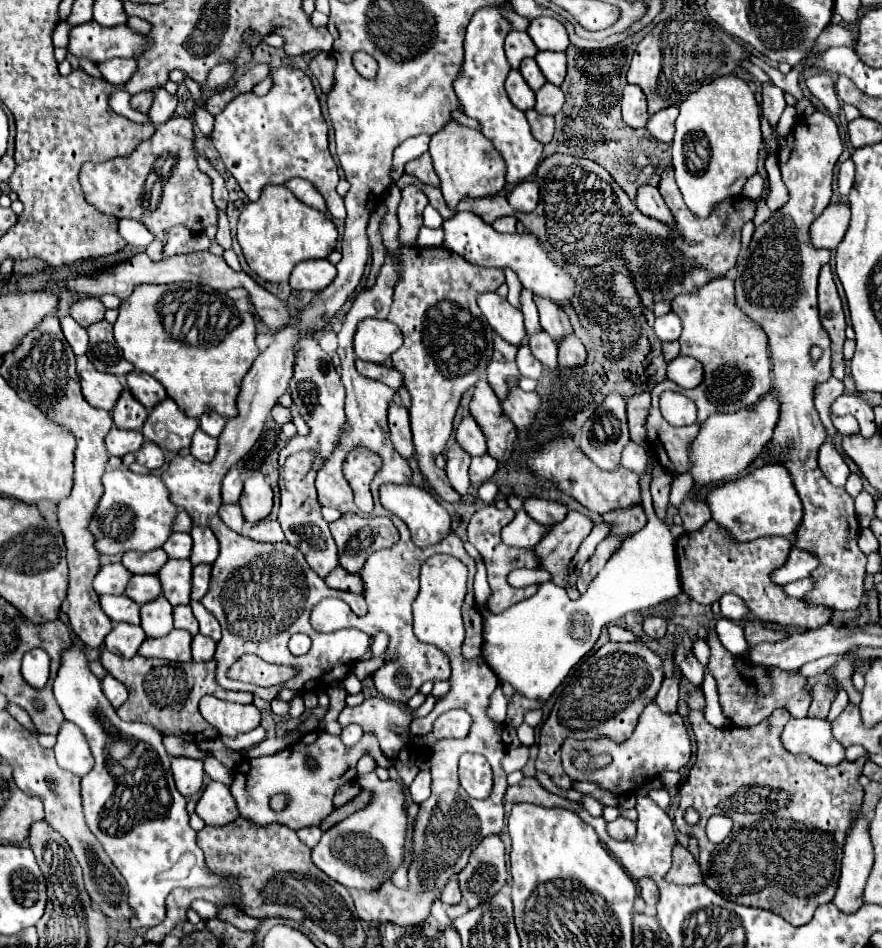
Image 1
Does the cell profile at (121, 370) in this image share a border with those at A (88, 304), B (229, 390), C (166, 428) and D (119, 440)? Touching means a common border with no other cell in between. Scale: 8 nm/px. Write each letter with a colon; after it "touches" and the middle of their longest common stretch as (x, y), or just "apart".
A: touches (94, 322)
B: touches (120, 349)
C: apart
D: apart

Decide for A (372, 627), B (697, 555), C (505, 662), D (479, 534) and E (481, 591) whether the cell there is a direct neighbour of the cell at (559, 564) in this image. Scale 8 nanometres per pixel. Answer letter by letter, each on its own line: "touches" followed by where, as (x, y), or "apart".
A: apart
B: apart
C: touches (557, 584)
D: touches (538, 556)
E: apart

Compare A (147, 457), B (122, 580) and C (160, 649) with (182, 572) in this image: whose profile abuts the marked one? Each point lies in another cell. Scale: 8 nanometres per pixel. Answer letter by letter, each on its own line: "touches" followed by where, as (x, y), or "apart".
A: apart
B: apart
C: apart

